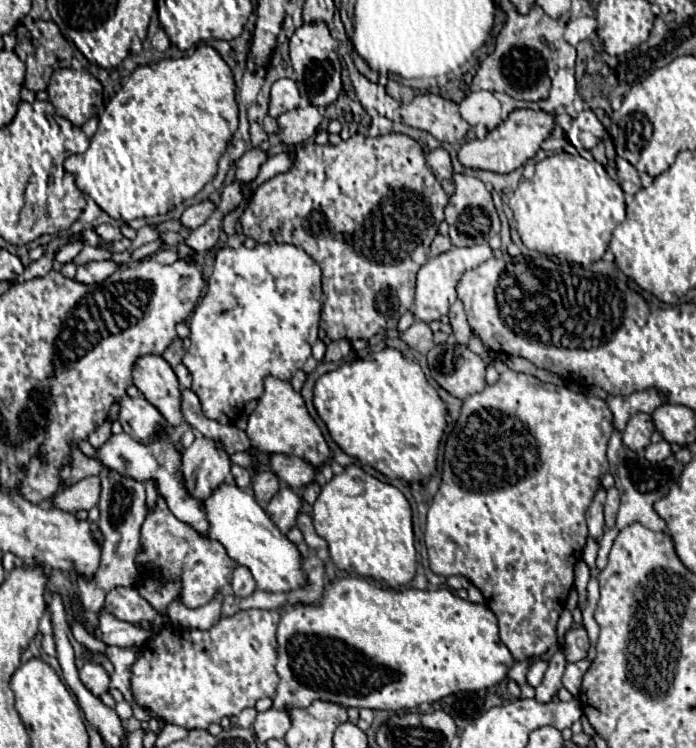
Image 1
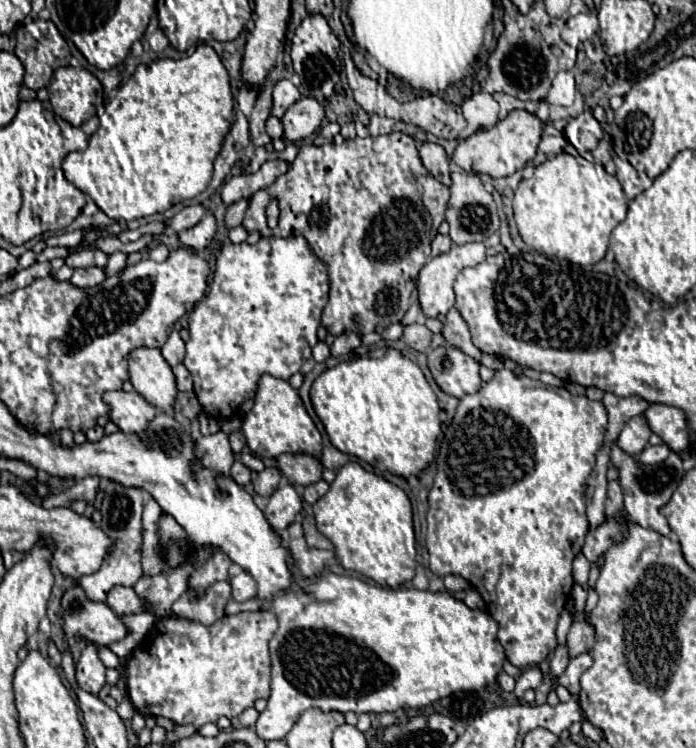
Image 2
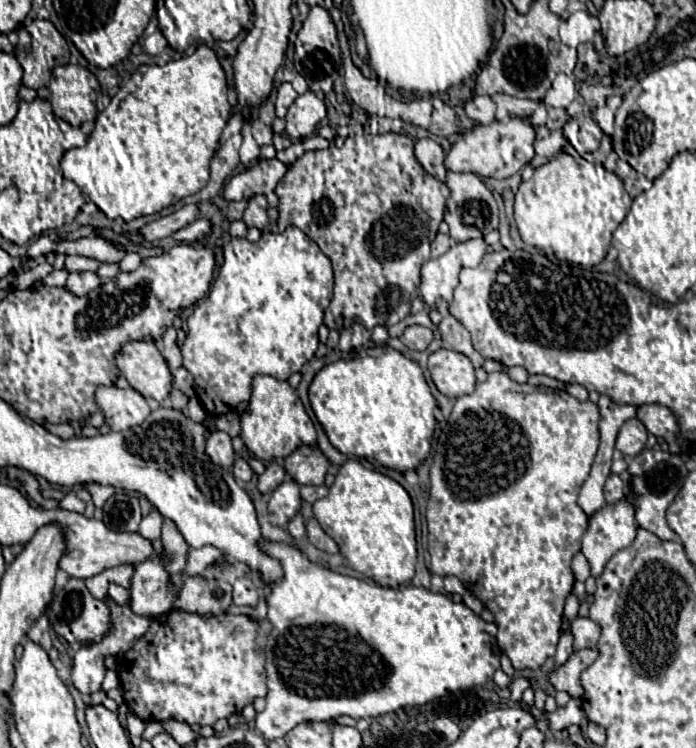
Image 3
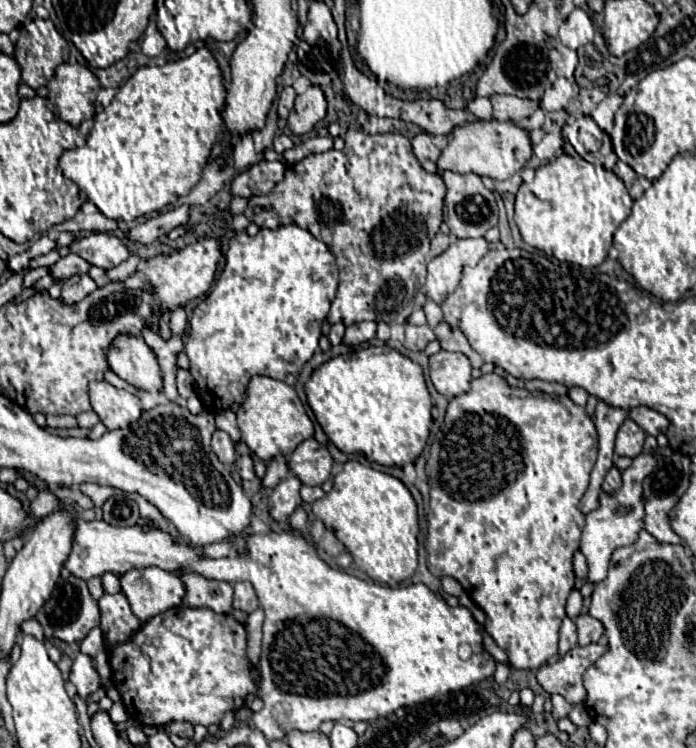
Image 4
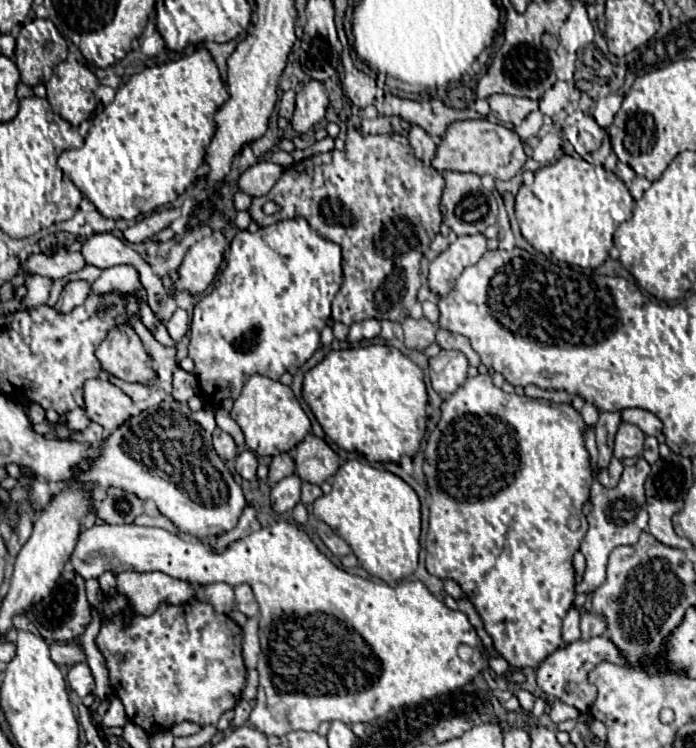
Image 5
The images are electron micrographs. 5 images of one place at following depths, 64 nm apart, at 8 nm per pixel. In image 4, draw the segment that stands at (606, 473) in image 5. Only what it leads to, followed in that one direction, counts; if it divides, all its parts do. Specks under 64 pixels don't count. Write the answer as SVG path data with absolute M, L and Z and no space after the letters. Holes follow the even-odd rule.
M610 468L606 478L604 478L604 484L602 484L602 490L604 492L618 492L620 490L620 484L622 484L622 478L620 478L620 472L616 468Z

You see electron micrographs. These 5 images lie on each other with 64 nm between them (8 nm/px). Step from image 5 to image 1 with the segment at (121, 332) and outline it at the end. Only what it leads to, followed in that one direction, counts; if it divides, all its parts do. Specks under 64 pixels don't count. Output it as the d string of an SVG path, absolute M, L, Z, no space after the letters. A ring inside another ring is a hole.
M142 356L134 364L134 386L146 396L150 404L154 404L168 424L184 426L186 420L182 416L182 392L176 380L174 370L162 356Z

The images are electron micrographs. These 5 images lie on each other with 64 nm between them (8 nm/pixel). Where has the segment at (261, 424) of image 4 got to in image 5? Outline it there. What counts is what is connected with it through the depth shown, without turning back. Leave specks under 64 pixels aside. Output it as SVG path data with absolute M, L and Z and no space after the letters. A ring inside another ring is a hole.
M258 374L250 376L250 380L244 384L242 394L234 402L234 408L230 414L242 428L246 446L258 456L276 456L280 452L290 452L312 430L310 420L302 410L298 398L290 390L290 386L284 386L282 382L276 382L272 378L258 376Z

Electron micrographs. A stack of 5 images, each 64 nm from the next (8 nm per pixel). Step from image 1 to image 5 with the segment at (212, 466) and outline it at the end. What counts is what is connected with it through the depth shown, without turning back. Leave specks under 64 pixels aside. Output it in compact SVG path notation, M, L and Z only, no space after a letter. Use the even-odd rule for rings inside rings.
M220 428L214 430L214 450L218 452L218 456L222 460L234 460L236 458L236 444L232 440L232 436Z

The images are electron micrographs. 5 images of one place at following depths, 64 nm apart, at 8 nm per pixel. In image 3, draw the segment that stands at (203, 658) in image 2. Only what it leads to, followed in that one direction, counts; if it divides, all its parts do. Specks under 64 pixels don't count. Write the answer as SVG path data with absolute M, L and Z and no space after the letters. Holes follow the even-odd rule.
M170 610L158 618L154 618L150 630L120 658L120 668L118 668L118 676L124 688L124 702L128 704L128 708L132 708L132 712L142 718L144 722L150 720L168 720L174 718L178 722L186 722L186 724L214 724L220 718L228 718L232 714L240 714L244 706L252 704L256 696L266 696L266 676L264 676L264 640L268 640L268 628L272 628L272 624L268 624L268 620L252 620L250 616L232 616L232 614L222 614L222 616L198 616L198 614L188 614L182 610Z

